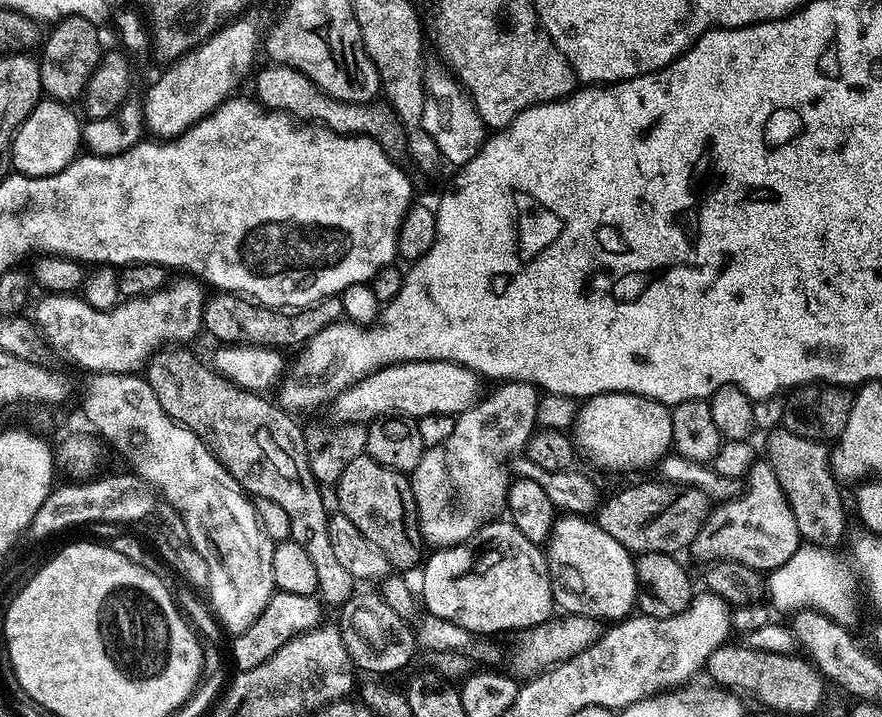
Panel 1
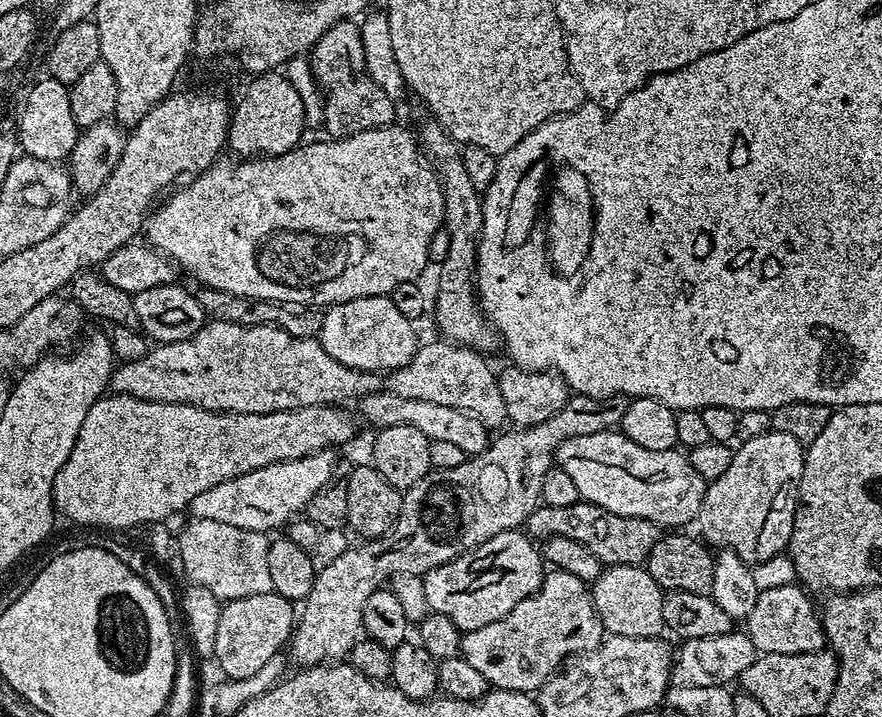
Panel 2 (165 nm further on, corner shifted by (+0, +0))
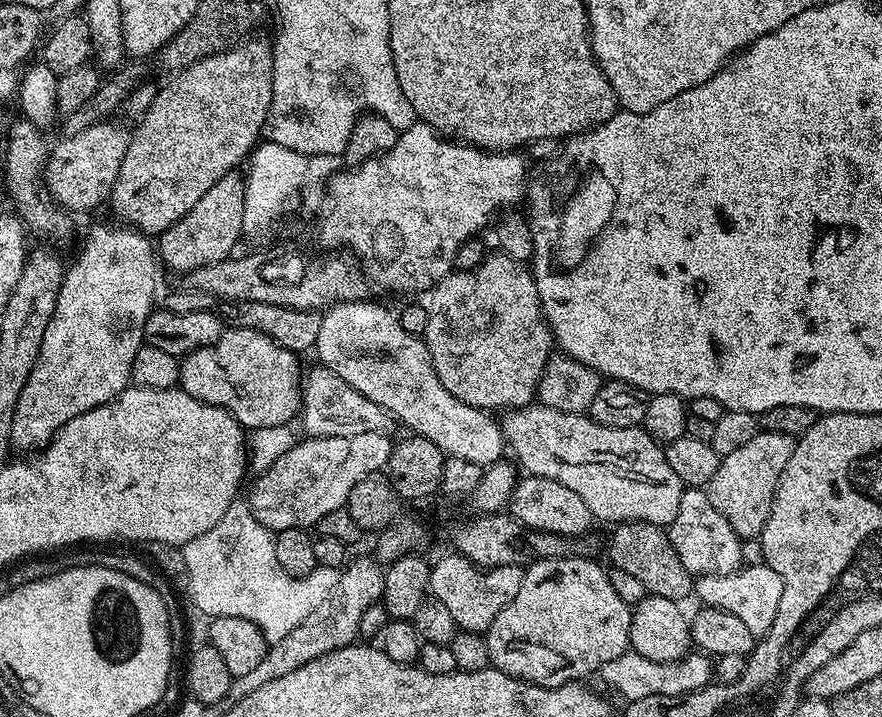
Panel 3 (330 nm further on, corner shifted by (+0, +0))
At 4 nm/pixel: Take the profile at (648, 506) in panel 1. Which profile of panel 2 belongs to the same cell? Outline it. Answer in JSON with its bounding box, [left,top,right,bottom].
[526,502,662,565]

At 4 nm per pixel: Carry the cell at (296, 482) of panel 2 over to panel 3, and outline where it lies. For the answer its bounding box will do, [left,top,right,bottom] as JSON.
[249,432,394,533]

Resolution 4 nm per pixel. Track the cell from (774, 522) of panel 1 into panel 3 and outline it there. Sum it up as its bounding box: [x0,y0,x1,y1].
[706,431,793,537]

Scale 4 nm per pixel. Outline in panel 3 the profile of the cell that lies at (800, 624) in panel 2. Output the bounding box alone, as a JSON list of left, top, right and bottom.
[694,562,782,638]

